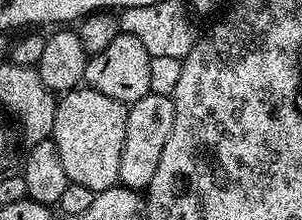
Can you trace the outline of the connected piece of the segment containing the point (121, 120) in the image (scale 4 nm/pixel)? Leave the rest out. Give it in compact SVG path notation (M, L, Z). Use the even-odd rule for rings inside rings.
M78 88L60 95L55 108L51 140L57 145L59 160L63 160L63 172L67 172L70 182L83 184L83 188L91 188L95 192L118 185L119 156L123 156L123 140L127 132L128 115L129 106L126 103L111 100L111 96L103 96L103 92Z

